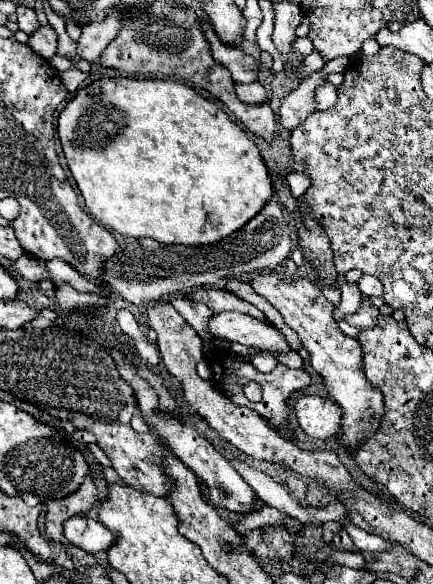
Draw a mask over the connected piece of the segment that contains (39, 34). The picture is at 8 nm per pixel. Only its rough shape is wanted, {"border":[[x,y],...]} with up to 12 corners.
{"border":[[41,26],[29,36],[29,46],[43,58],[57,54],[57,34]]}

